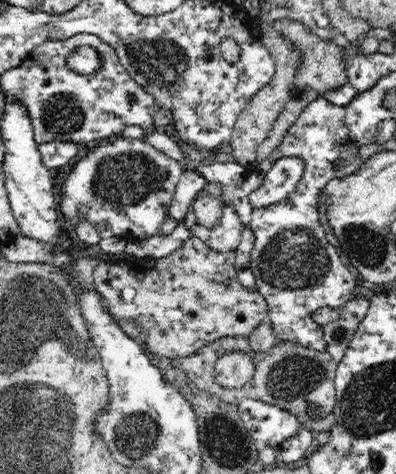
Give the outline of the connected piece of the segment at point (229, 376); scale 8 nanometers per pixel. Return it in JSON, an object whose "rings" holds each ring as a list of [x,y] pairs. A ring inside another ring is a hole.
{"rings":[[[241,351],[221,355],[214,367],[214,378],[221,387],[239,388],[254,375],[253,359]]]}

